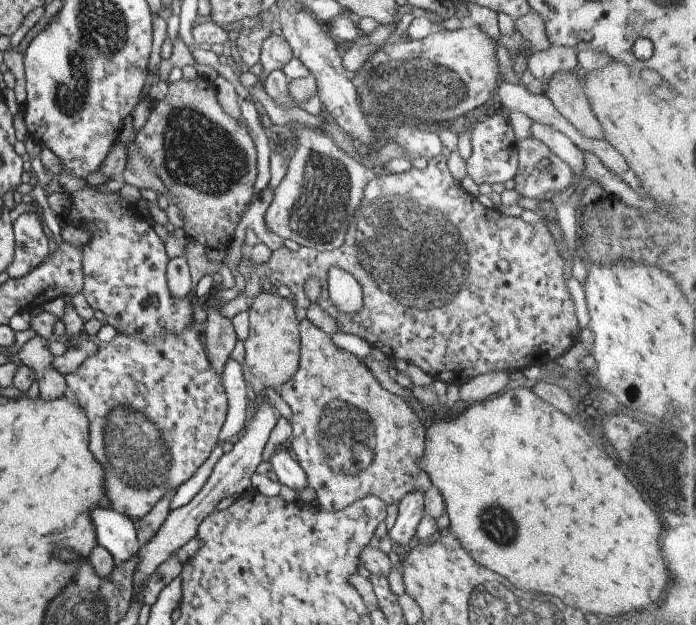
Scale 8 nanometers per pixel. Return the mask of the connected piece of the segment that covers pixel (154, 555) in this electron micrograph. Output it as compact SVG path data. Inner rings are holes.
M261 399L257 408L254 417L245 422L245 428L239 435L238 442L233 444L231 451L224 453L215 464L212 474L210 474L208 480L204 483L202 490L187 505L172 509L163 525L154 533L154 536L146 544L141 545L137 558L137 567L133 574L134 595L143 592L146 581L158 570L160 564L164 564L176 550L184 546L184 544L188 544L192 538L197 536L200 523L217 508L217 504L223 498L232 495L242 496L252 488L251 474L262 462L264 446L266 446L268 436L270 436L272 428L276 426L276 422L280 417L271 402L264 399Z

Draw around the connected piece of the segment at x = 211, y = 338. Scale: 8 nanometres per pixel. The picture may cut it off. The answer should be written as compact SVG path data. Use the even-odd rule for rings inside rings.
M217 301L212 303L207 312L205 339L206 352L212 368L222 376L224 365L230 359L234 345L238 342L232 319L223 316L220 308L227 302Z

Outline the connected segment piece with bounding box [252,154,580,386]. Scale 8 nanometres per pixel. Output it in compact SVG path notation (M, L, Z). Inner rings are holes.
M440 154L428 159L424 169L411 166L410 170L403 173L379 172L366 185L362 202L356 212L353 212L354 216L350 221L345 243L339 249L317 251L310 247L300 247L297 252L293 252L284 246L274 251L266 264L254 265L252 263L253 268L256 269L256 274L265 271L274 286L288 286L297 300L297 306L306 309L311 302L306 294L303 294L304 286L301 282L303 278L313 277L321 286L320 298L316 301L317 305L336 320L342 332L356 334L368 341L370 346L381 350L390 358L415 364L435 380L444 380L448 384L461 386L468 379L490 371L512 372L514 370L523 370L532 365L543 367L550 361L556 361L579 341L580 336L578 319L576 319L576 307L574 306L574 301L572 301L572 295L568 291L567 282L564 279L565 260L559 253L559 244L556 243L554 236L550 233L550 228L543 220L538 221L537 224L529 224L522 217L511 217L501 213L496 208L489 209L484 207L476 197L468 194L463 189L463 186L454 180L446 165L446 160L447 156ZM502 259L510 263L509 272L504 273L498 269L496 262ZM332 267L340 267L348 271L361 284L363 307L359 313L348 315L339 311L330 302L329 290L327 289L327 272Z

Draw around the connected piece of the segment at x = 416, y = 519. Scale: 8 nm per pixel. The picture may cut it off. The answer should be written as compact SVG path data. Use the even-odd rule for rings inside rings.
M421 491L408 493L398 504L397 520L389 534L395 547L412 544L424 515L424 498Z

